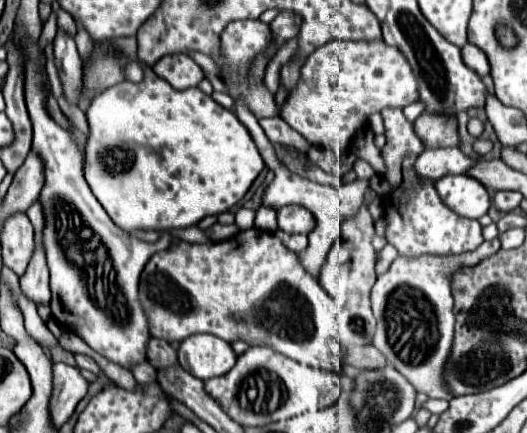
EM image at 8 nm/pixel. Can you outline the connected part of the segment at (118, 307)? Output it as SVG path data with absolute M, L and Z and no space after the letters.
M22 28L16 38L26 52L26 106L34 126L32 148L44 160L46 174L40 202L46 218L44 248L50 270L52 316L60 324L74 328L94 352L130 370L132 364L146 360L146 342L150 338L146 314L138 302L138 280L150 256L170 246L173 237L162 234L154 244L142 242L110 220L82 176L82 154L74 138L46 112L44 74L42 66L34 62L42 50L38 50L36 42L26 42Z

